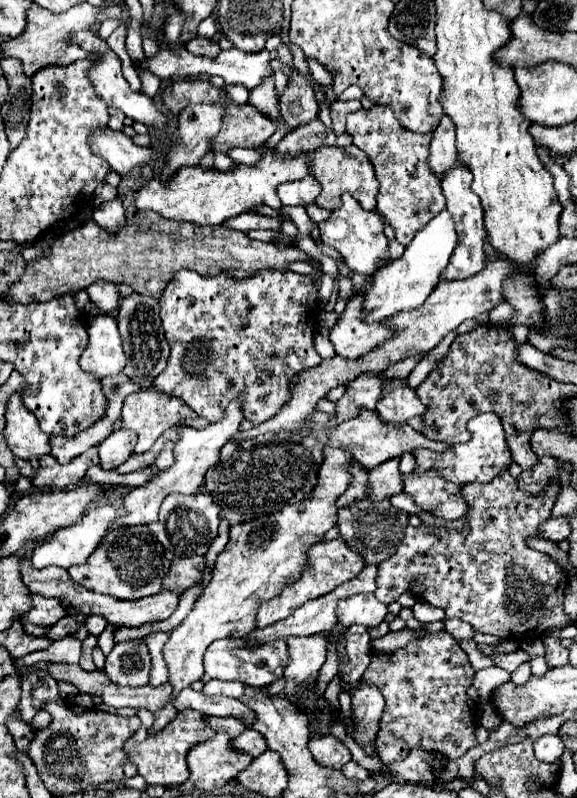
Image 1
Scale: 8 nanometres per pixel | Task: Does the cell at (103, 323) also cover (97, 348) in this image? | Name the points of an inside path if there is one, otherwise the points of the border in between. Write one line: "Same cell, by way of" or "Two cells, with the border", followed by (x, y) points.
Same cell, by way of (96, 336)

